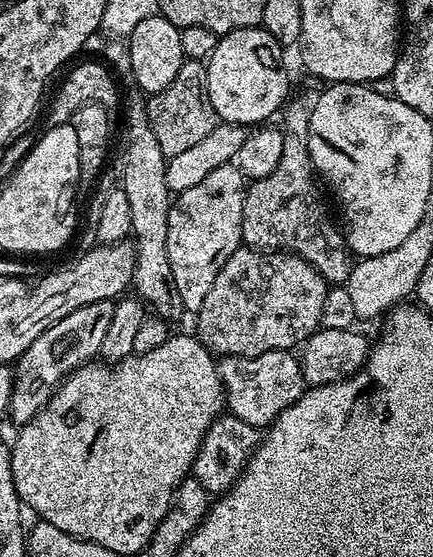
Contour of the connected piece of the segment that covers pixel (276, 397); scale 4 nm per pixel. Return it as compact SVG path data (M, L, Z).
M274 348L256 356L225 356L218 365L230 415L260 430L266 429L285 409L293 406L305 391L299 361L291 350Z

